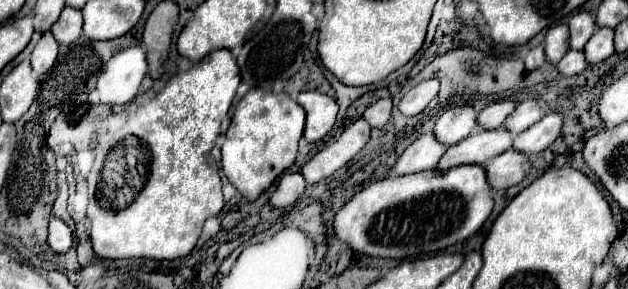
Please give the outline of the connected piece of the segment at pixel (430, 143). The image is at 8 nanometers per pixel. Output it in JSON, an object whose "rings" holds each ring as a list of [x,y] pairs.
{"rings":[[[432,133],[420,135],[396,161],[392,167],[394,175],[412,175],[428,169],[436,169],[446,145],[440,145]]]}

